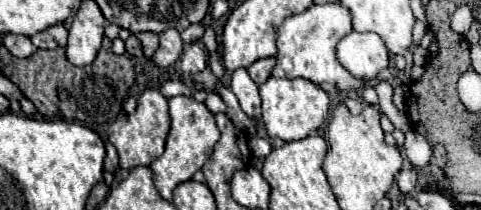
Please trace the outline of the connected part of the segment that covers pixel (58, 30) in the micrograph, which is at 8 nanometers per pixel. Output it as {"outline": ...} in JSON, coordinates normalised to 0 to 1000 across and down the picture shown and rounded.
{"outline":[[[114,114],[114,124],[102,124],[98,143],[64,171],[64,200],[73,210],[73,229],[135,219],[139,210],[139,143],[131,114]]]}

